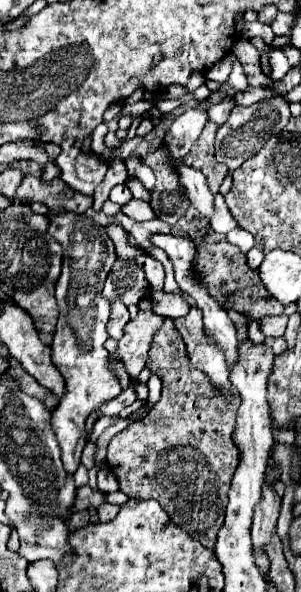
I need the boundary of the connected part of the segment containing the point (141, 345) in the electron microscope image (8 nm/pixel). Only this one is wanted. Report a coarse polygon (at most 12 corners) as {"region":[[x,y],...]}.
{"region":[[152,289],[138,303],[118,341],[128,375],[138,377],[148,361],[152,335],[164,317],[152,309]]}

